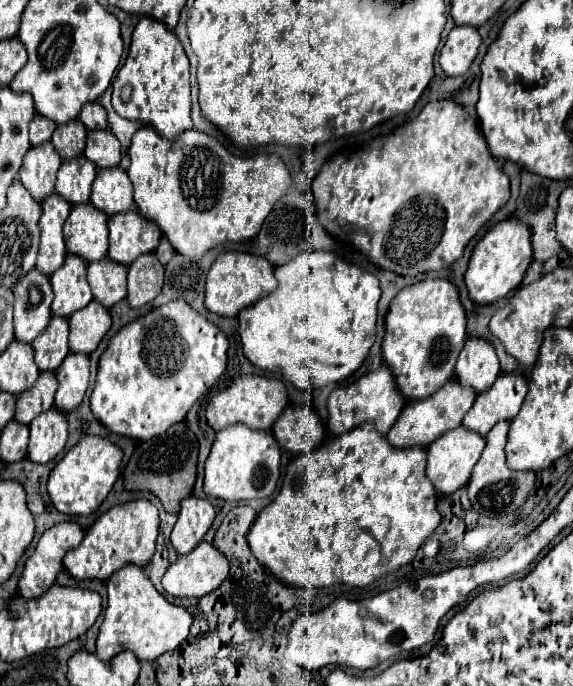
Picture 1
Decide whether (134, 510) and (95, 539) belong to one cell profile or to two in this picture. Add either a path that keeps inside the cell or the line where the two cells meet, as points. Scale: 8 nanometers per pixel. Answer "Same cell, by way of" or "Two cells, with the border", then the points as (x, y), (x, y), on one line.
Same cell, by way of (128, 510), (111, 526), (93, 535)

